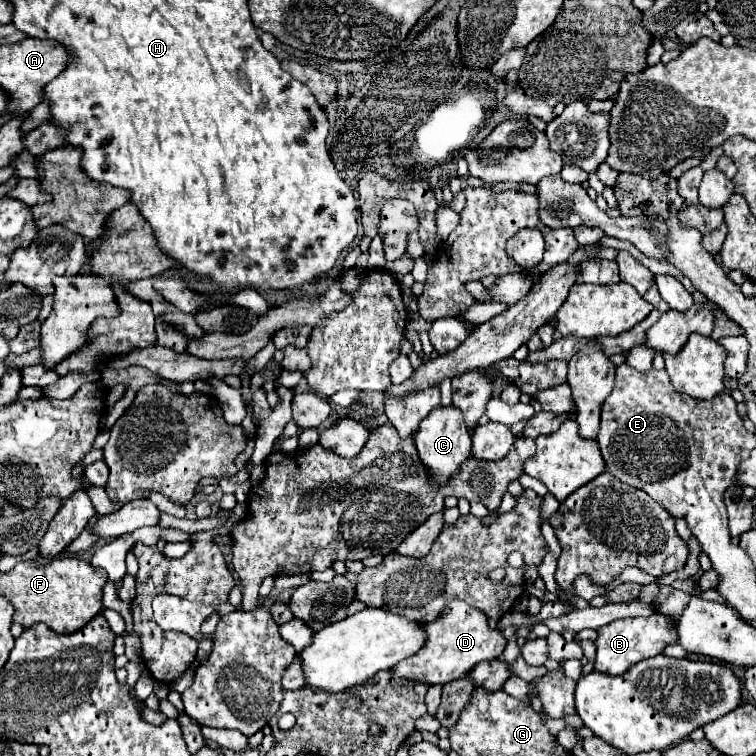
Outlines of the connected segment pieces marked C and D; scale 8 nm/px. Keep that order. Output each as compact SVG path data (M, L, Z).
M437 406L423 422L415 434L415 446L423 464L431 470L431 480L437 484L445 484L459 464L471 454L471 436L467 434L467 426L463 426L463 414L455 406Z
M453 600L449 606L445 606L443 614L435 622L423 622L423 632L427 634L427 642L423 650L417 650L411 658L405 658L403 662L397 662L389 672L395 674L395 678L407 678L407 680L419 680L425 684L447 684L451 680L461 678L467 674L475 664L483 660L495 660L501 656L505 648L505 638L501 636L501 630L493 630L487 624L487 616L469 606L463 600Z

